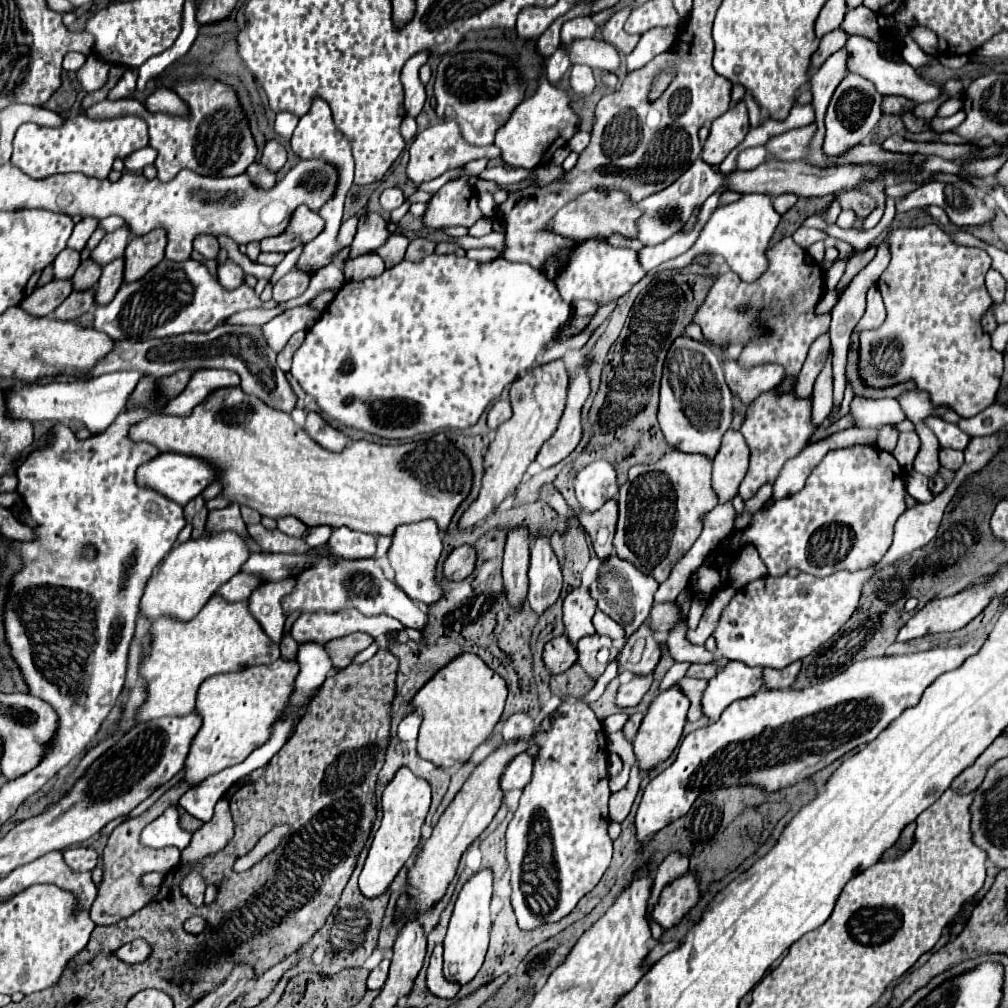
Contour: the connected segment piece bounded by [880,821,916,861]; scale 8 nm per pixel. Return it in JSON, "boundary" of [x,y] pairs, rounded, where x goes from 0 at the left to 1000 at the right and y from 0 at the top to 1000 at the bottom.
{"boundary":[[[905,814],[905,816],[901,816],[901,818],[897,820],[897,824],[895,824],[893,830],[891,830],[891,834],[889,834],[883,842],[879,842],[879,844],[875,846],[873,854],[879,854],[879,852],[891,852],[893,848],[897,848],[897,846],[907,838],[907,824],[909,824],[909,816]]]}

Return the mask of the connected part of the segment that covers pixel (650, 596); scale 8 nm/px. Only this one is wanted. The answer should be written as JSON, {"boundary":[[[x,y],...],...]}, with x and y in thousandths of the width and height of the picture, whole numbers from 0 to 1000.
{"boundary":[[[605,551],[595,559],[593,574],[587,576],[585,580],[585,590],[593,598],[593,604],[599,606],[603,612],[607,612],[611,618],[615,618],[621,626],[621,632],[625,632],[643,614],[651,586],[653,576],[649,572],[637,568],[621,555],[613,555],[613,551]]]}

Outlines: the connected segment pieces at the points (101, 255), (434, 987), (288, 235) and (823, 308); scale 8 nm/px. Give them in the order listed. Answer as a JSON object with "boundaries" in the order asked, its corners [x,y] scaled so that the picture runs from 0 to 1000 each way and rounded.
{"boundaries":[[[[121,225],[117,229],[105,231],[103,237],[95,243],[95,247],[89,251],[89,257],[93,261],[97,261],[99,265],[103,265],[109,259],[121,255],[123,253],[123,247],[127,243],[127,235],[129,235],[129,225]]],[[[435,936],[429,943],[429,949],[427,949],[427,959],[425,959],[425,981],[435,987],[435,989],[442,989],[442,991],[450,991],[450,987],[454,985],[456,977],[452,973],[446,973],[440,969],[438,965],[438,941],[440,938]]],[[[298,203],[290,215],[286,225],[274,233],[274,235],[266,235],[260,237],[258,247],[260,249],[280,249],[286,251],[288,247],[292,247],[298,241],[306,241],[308,237],[312,237],[312,233],[315,233],[315,229],[319,229],[321,219],[315,211],[308,209],[304,203]]],[[[825,287],[825,289],[818,290],[813,297],[813,301],[810,304],[810,311],[815,312],[824,309],[833,295],[833,287]]]]}

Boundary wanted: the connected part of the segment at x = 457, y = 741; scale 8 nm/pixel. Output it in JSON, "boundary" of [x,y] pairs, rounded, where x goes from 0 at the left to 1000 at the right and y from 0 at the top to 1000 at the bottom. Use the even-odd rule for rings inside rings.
{"boundary":[[[458,648],[446,654],[419,684],[409,691],[407,699],[419,709],[415,729],[415,749],[435,761],[444,763],[452,753],[464,755],[470,743],[490,725],[502,697],[502,678],[474,650]]]}

